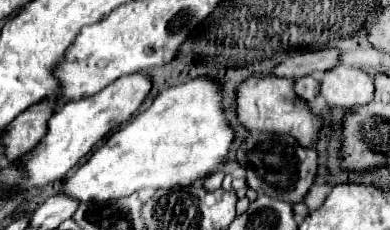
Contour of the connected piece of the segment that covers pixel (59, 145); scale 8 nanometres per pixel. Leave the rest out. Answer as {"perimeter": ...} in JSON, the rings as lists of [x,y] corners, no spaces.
{"perimeter":[[[133,73],[117,79],[99,91],[97,95],[89,95],[79,101],[69,101],[59,107],[49,119],[49,131],[41,139],[41,143],[25,155],[25,171],[31,179],[31,187],[45,187],[47,183],[65,177],[77,163],[83,159],[95,143],[99,143],[109,131],[127,123],[133,113],[143,105],[149,91],[153,87],[153,77],[143,73]]]}

